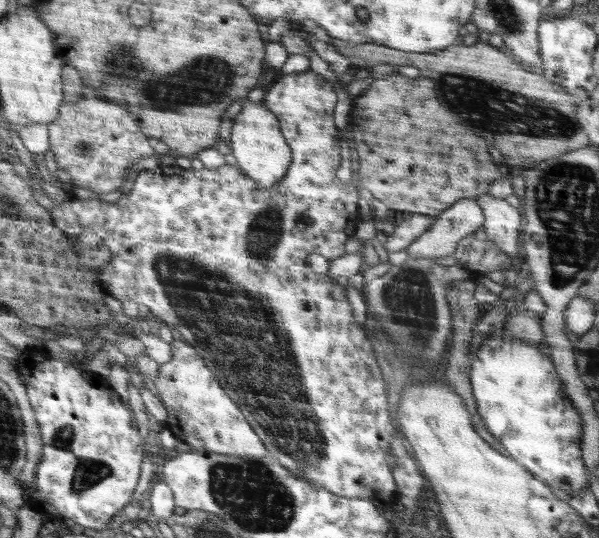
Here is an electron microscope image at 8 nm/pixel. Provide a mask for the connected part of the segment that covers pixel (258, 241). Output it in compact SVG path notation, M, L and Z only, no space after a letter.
M310 68L304 72L272 78L269 84L261 89L258 96L262 104L276 115L278 126L291 148L292 154L286 176L282 177L282 180L272 188L255 184L239 166L224 165L218 168L204 167L197 170L160 163L152 170L141 170L134 180L132 190L126 196L118 198L116 202L107 203L99 195L94 198L74 199L71 194L71 198L64 203L51 199L52 218L56 220L56 226L60 226L60 230L64 230L66 234L92 232L102 238L101 241L104 242L102 245L112 254L110 264L104 265L102 274L100 274L100 280L104 282L104 290L108 290L110 296L120 301L133 300L136 304L148 306L152 322L176 328L182 334L182 338L200 352L206 366L216 374L220 387L242 410L244 418L250 422L252 430L260 436L260 440L264 442L270 456L280 460L282 466L286 466L294 475L306 478L304 481L308 481L312 485L334 492L342 498L367 499L374 502L380 512L388 508L392 509L399 496L393 474L386 464L386 452L390 447L392 435L396 434L398 429L393 422L392 412L388 412L386 384L384 384L382 372L374 356L374 349L366 337L365 328L355 320L354 310L348 302L346 290L339 288L336 282L329 280L326 274L316 273L316 270L308 267L308 256L312 253L320 254L329 260L345 254L344 244L348 238L355 236L356 226L363 211L364 204L361 201L363 191L360 191L352 181L346 184L336 177L336 170L341 162L340 150L342 150L341 141L338 138L338 128L334 120L338 98L326 79Z

